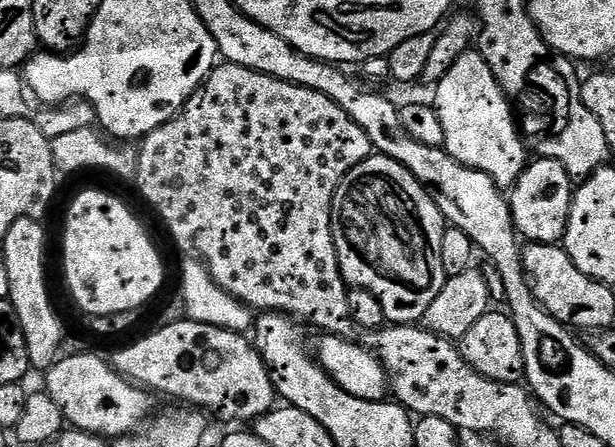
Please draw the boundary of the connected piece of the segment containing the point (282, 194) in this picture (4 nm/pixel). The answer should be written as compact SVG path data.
M218 63L211 68L206 80L200 88L187 97L182 104L182 110L172 118L164 121L160 127L153 129L147 137L141 138L137 146L138 172L136 182L142 197L162 216L168 232L174 236L174 241L182 249L194 248L212 279L228 295L232 295L238 301L250 306L254 311L268 313L284 313L299 322L311 321L316 328L322 329L323 334L334 335L339 332L338 321L346 321L346 295L348 286L342 278L340 263L336 255L336 247L332 239L332 219L330 208L334 202L334 193L342 178L352 171L362 161L367 161L372 156L372 146L368 135L354 120L344 112L328 95L320 95L320 91L305 89L299 85L293 85L280 79L272 79L263 73L252 71L248 67Z

